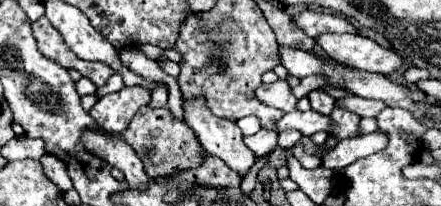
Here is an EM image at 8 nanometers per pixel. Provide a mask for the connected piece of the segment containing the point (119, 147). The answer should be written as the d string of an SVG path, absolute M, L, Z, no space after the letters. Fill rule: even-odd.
M83 131L81 145L91 155L97 155L99 159L105 159L109 165L123 171L127 183L131 189L145 189L149 185L149 177L143 171L143 163L139 161L133 147L129 147L121 135L109 135L101 131Z

